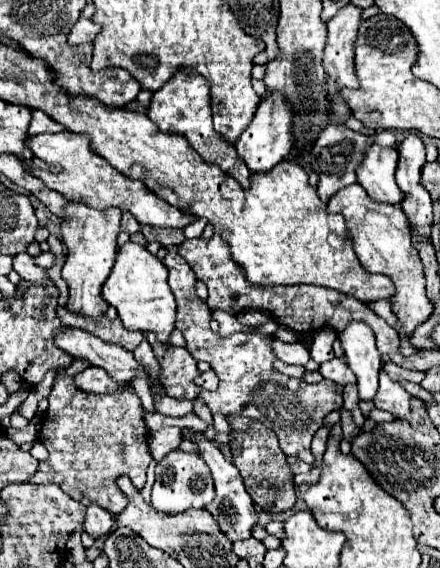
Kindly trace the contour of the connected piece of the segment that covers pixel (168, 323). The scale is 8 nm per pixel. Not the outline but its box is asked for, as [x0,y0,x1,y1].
[101,241,175,343]

